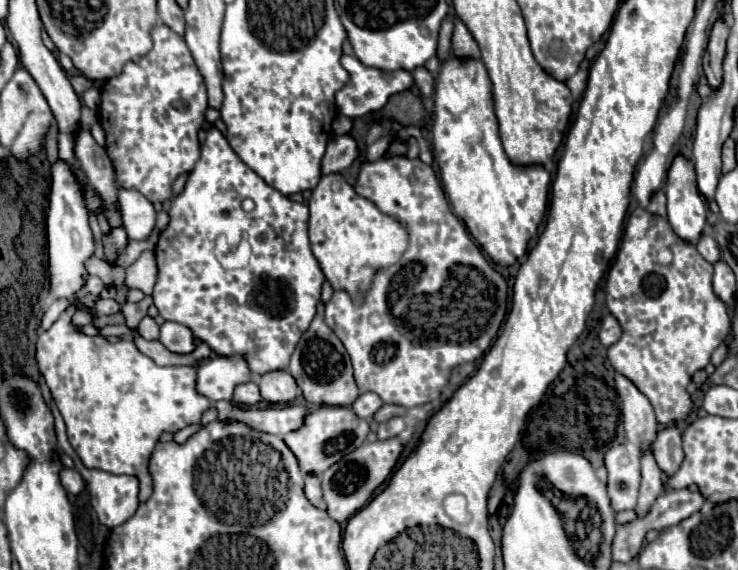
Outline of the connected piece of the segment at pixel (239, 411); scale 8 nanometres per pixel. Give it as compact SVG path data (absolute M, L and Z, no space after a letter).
M220 400L214 404L220 412L220 420L240 420L248 424L254 430L268 432L268 434L278 434L284 436L288 432L294 432L304 424L304 416L308 416L306 406L270 406L270 408L238 408L232 406L226 400Z

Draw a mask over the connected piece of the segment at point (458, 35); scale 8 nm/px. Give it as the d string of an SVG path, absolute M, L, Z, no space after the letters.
M458 20L454 24L454 34L452 34L452 54L454 56L476 56L480 58L480 50L468 28Z

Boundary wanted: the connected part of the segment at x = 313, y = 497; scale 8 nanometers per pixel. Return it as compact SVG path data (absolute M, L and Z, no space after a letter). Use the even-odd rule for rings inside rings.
M306 474L306 498L320 510L326 510L326 502L322 498L322 488L320 488L320 478Z

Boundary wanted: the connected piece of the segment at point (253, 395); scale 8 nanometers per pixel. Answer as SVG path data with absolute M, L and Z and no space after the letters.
M248 382L248 384L238 384L236 392L232 396L232 402L236 404L244 404L244 406L256 406L260 402L260 390L256 382Z

